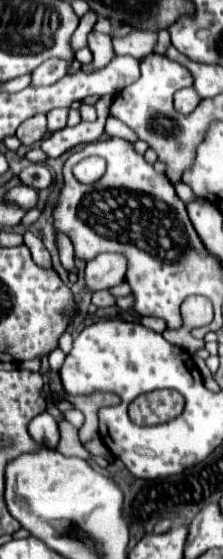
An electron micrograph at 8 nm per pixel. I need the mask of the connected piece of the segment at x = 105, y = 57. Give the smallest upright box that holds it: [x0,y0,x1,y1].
[87,31,115,73]

